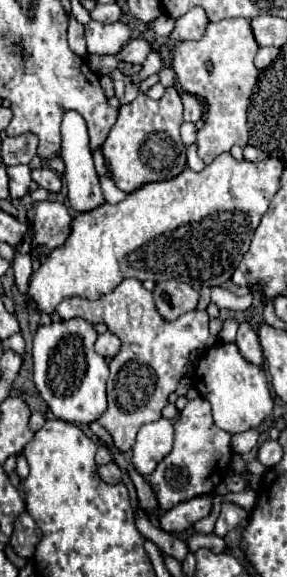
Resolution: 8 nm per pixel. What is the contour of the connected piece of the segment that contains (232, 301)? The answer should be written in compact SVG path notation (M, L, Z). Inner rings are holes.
M216 286L211 288L211 302L219 309L244 310L251 306L253 302L252 294L238 297L229 290Z

